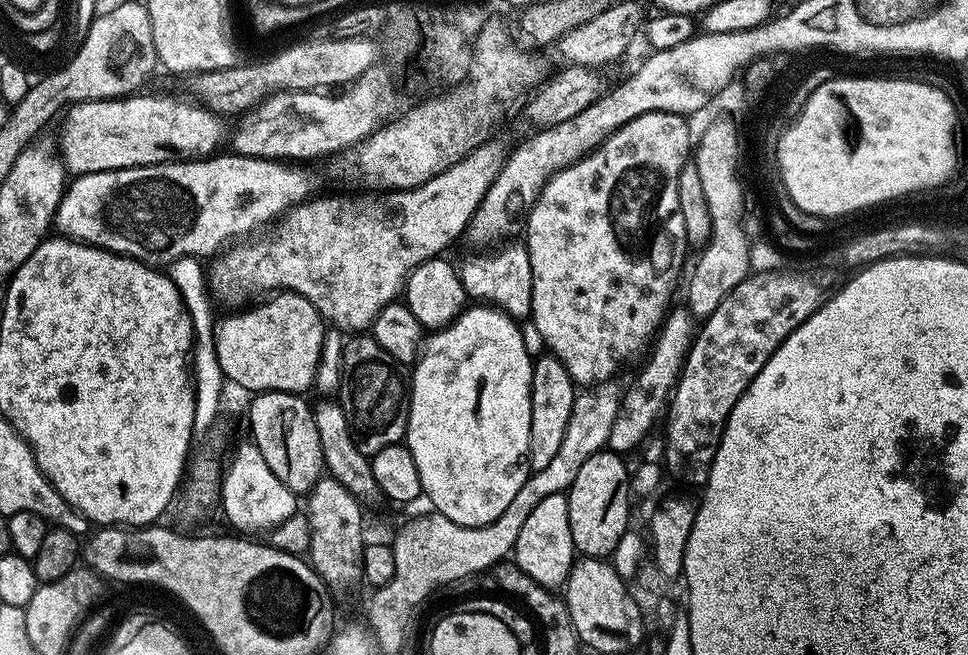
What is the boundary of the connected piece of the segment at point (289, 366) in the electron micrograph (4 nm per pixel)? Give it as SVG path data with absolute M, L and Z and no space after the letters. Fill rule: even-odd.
M283 290L277 291L275 294L269 295L265 304L256 304L253 308L248 308L245 312L236 312L233 316L224 316L215 321L214 327L216 333L214 334L214 346L218 354L218 362L222 366L225 377L229 381L232 380L240 388L249 388L249 393L259 394L261 392L294 392L297 394L307 393L307 388L311 389L316 382L316 368L319 366L320 351L323 346L324 333L326 331L325 321L320 315L320 311L310 302L306 302L306 298L302 298L296 292L285 292Z

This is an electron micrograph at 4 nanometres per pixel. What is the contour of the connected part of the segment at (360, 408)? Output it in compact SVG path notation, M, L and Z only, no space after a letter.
M356 334L345 339L341 356L341 378L338 389L338 402L344 407L346 418L350 422L350 430L358 450L363 456L371 457L378 454L378 450L386 450L386 446L401 443L408 434L408 401L410 399L410 384L402 373L401 365L396 359L370 334Z

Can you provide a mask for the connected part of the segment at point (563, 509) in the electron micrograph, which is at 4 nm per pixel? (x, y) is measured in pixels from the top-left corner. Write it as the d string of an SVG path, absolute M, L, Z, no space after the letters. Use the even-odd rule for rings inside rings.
M565 493L550 494L550 498L542 498L530 515L526 523L522 525L522 531L518 533L514 549L516 565L534 582L538 582L543 588L559 589L567 581L572 573L572 566L578 553L574 546L574 538L570 534L570 514L568 513L568 497Z

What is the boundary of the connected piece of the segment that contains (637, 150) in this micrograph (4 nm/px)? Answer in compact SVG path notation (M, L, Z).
M651 112L626 122L626 126L619 128L614 135L607 136L600 147L583 156L576 164L571 164L568 168L554 173L541 188L539 196L536 197L536 203L526 213L526 221L528 220L526 247L530 258L530 270L534 278L530 323L536 327L537 334L544 339L544 344L548 347L545 349L559 358L562 366L566 366L566 370L572 375L577 385L592 386L597 382L611 381L612 367L619 360L634 355L644 343L647 345L660 331L660 325L664 323L664 317L670 308L668 299L672 296L672 286L676 282L676 260L683 256L684 248L689 247L686 226L680 216L678 200L679 172L683 164L689 161L690 149L694 144L694 134L692 138L688 122L685 117L673 112Z

